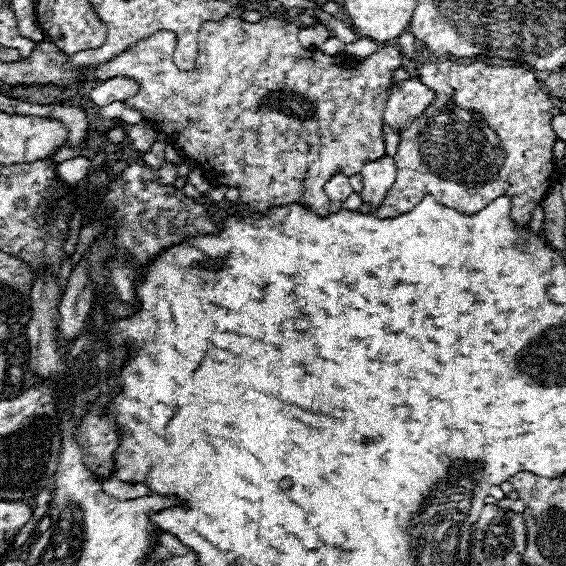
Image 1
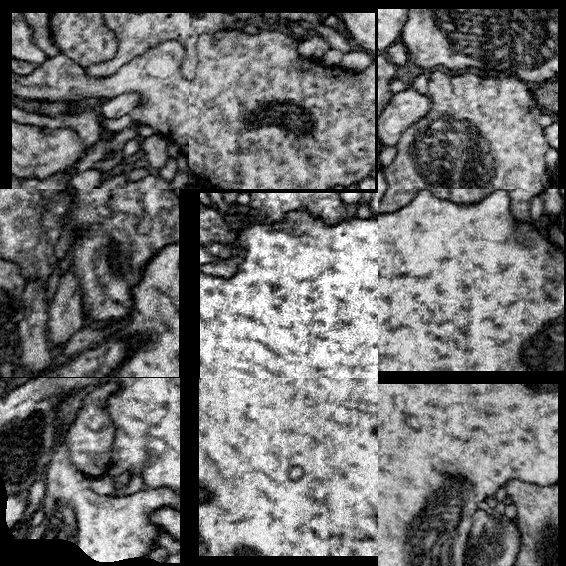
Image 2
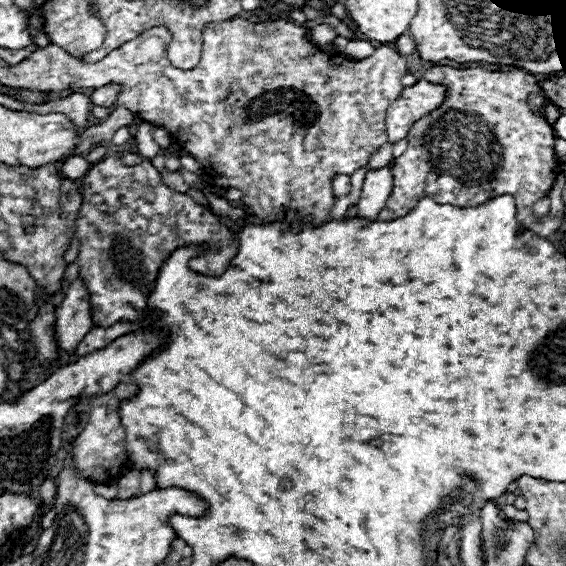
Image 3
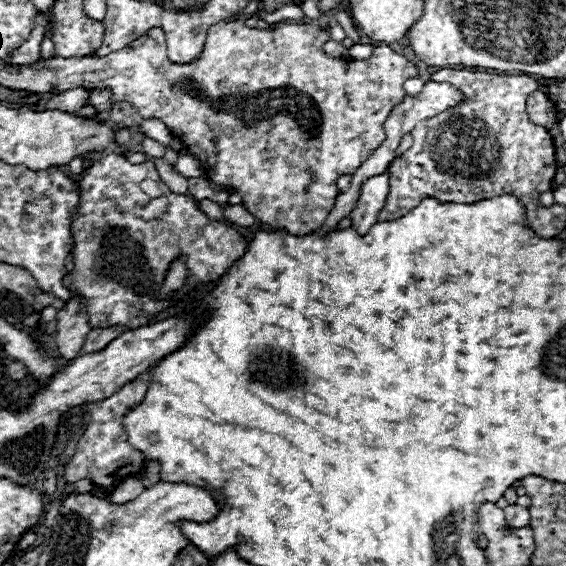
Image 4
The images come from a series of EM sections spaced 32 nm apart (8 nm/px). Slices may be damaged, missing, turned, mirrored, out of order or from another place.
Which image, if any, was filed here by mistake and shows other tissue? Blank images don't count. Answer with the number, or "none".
none

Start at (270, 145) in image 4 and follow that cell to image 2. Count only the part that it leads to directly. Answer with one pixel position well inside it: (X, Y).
(259, 125)

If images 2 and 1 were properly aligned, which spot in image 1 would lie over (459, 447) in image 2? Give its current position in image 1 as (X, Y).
(467, 441)

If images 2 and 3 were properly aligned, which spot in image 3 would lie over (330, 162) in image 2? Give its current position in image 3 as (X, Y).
(333, 150)

